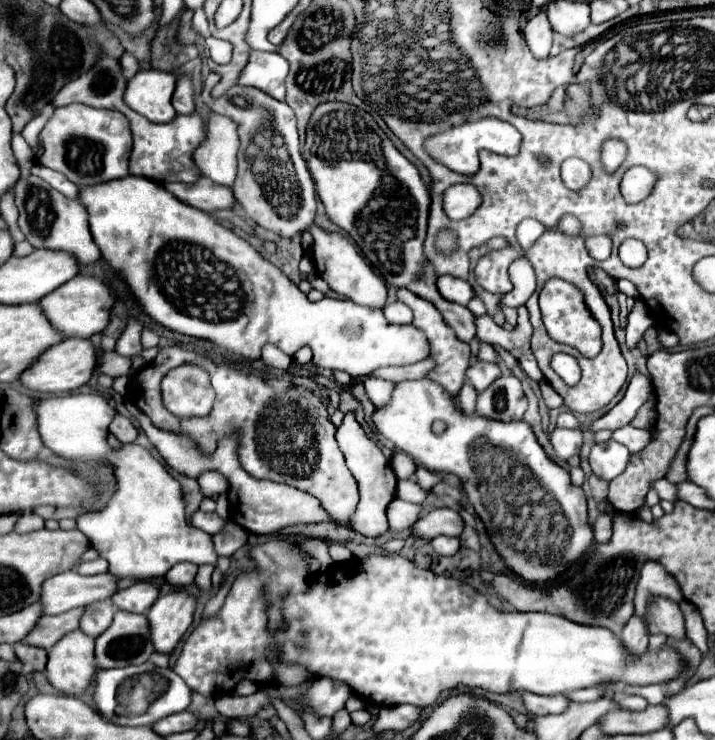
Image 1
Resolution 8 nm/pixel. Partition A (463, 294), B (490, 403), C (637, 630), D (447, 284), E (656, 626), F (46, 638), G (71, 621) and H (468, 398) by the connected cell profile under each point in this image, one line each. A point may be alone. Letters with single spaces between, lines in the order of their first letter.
A D
B
C
E
F G
H

